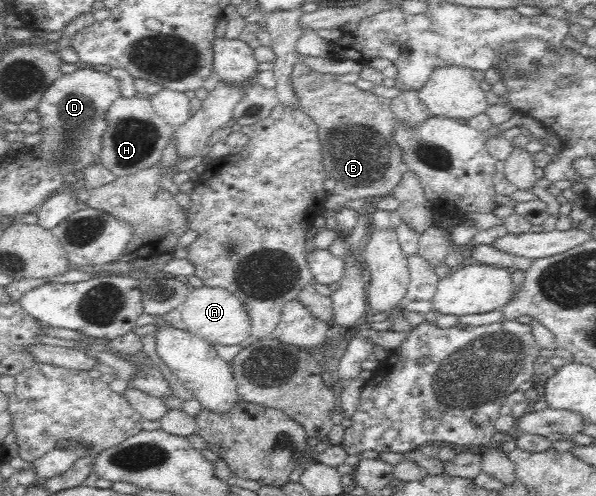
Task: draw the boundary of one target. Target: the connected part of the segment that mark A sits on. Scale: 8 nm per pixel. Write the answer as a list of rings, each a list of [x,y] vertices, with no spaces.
[[[199,287],[189,293],[187,301],[179,308],[185,332],[216,345],[239,345],[251,335],[252,325],[245,305],[228,290]]]

